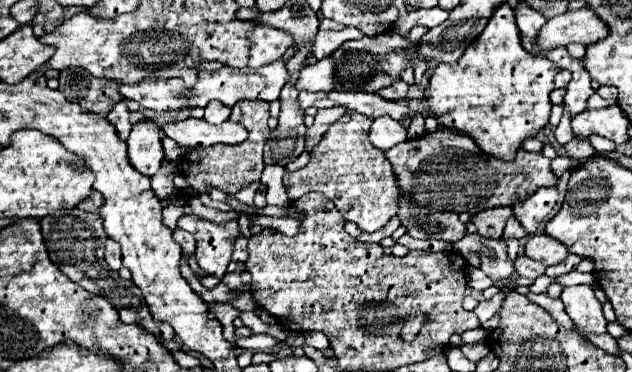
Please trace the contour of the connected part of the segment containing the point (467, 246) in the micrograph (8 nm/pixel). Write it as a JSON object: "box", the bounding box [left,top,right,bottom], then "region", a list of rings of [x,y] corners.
{"box":[454,234,516,282],"region":[[[466,234],[462,240],[458,240],[454,244],[454,250],[458,254],[462,254],[462,256],[466,256],[468,252],[478,252],[482,256],[480,268],[494,282],[500,282],[500,280],[516,276],[514,262],[508,258],[506,242],[502,238],[492,240],[492,238],[480,236],[480,234]]]}

